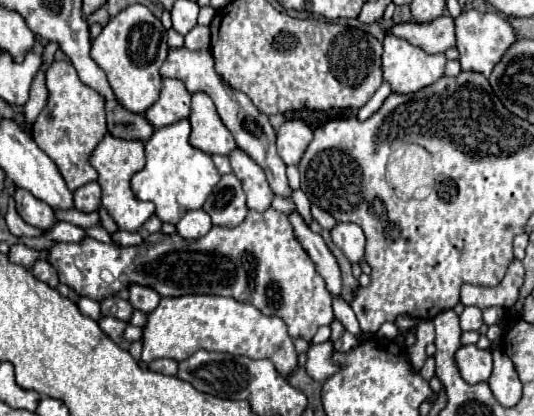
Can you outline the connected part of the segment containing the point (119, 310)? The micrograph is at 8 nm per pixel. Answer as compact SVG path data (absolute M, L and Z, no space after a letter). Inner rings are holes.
M110 297L110 299L102 301L102 313L110 315L110 317L116 317L116 319L122 319L122 321L128 321L130 315L132 315L132 307L126 299Z

